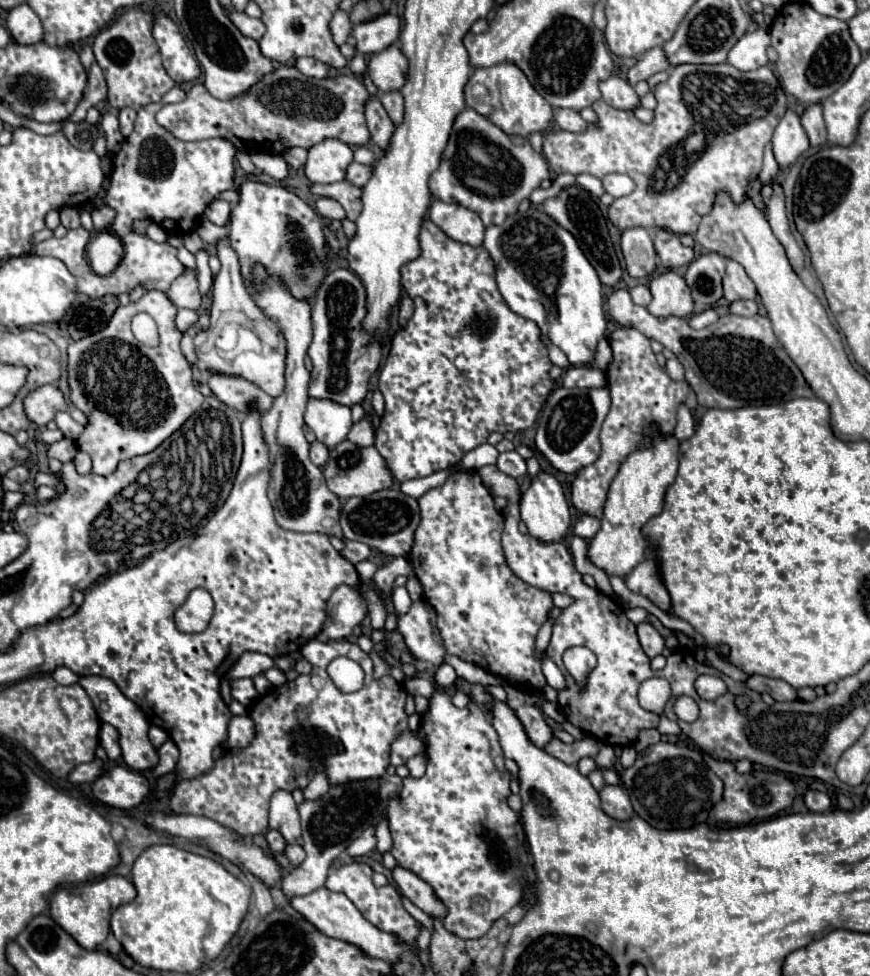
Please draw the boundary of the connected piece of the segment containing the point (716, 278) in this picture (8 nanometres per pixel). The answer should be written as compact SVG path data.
M705 253L697 257L695 261L691 261L691 265L687 267L683 277L685 277L687 287L691 289L691 297L697 309L713 307L723 297L721 279L723 279L725 263L727 263L725 257L723 257L723 267L721 267L717 255Z

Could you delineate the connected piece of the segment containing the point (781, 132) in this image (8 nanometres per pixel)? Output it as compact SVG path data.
M793 111L785 113L785 117L779 121L773 133L771 145L775 159L783 169L795 165L795 161L809 149L809 139L801 129L799 115L795 115Z

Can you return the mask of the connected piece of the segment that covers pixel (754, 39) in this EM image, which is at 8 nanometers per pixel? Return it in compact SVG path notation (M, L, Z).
M757 27L753 31L745 33L737 41L737 45L729 51L727 61L741 71L755 71L769 63L769 59L767 59L769 45L771 45L769 31L763 27Z

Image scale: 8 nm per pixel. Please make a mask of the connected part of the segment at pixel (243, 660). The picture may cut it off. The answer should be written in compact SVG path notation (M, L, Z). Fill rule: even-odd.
M245 653L239 657L239 661L231 667L231 671L221 679L221 695L227 703L231 703L231 681L239 679L239 677L255 677L263 671L267 671L269 667L273 667L273 659L269 655L263 653Z

